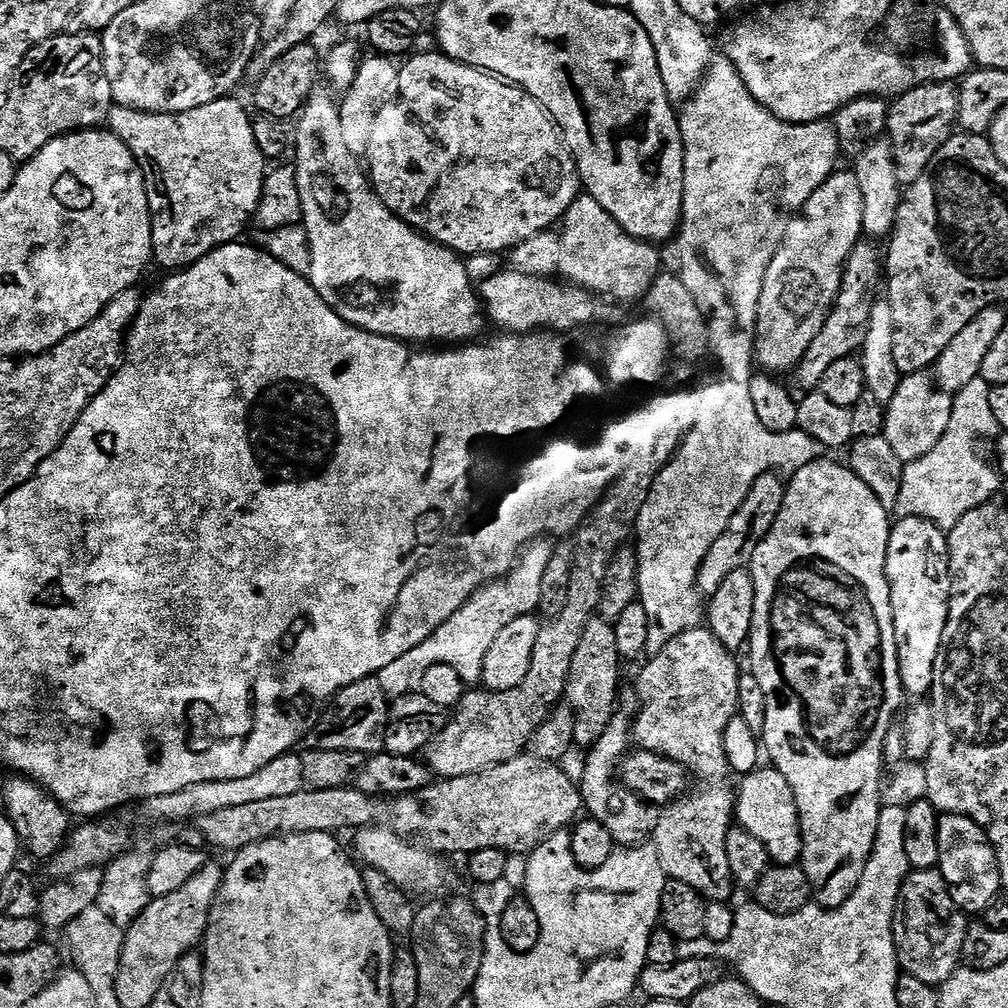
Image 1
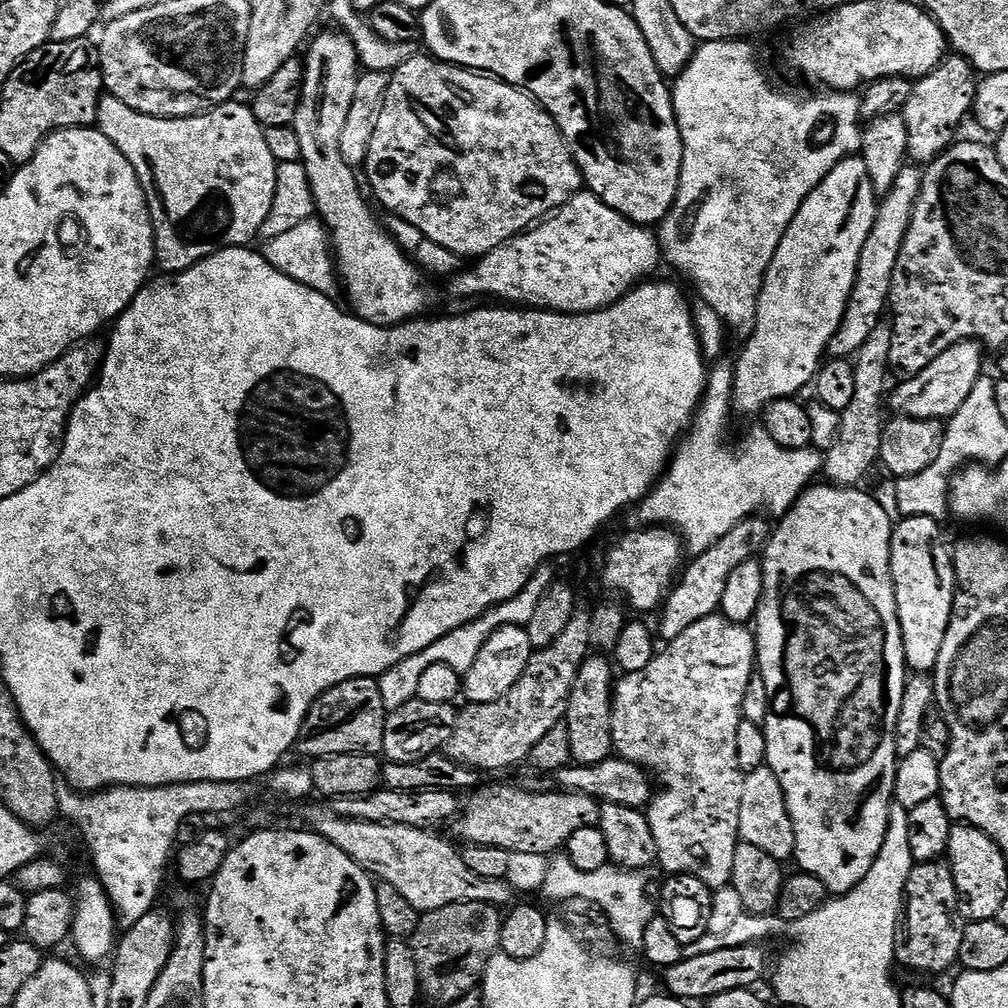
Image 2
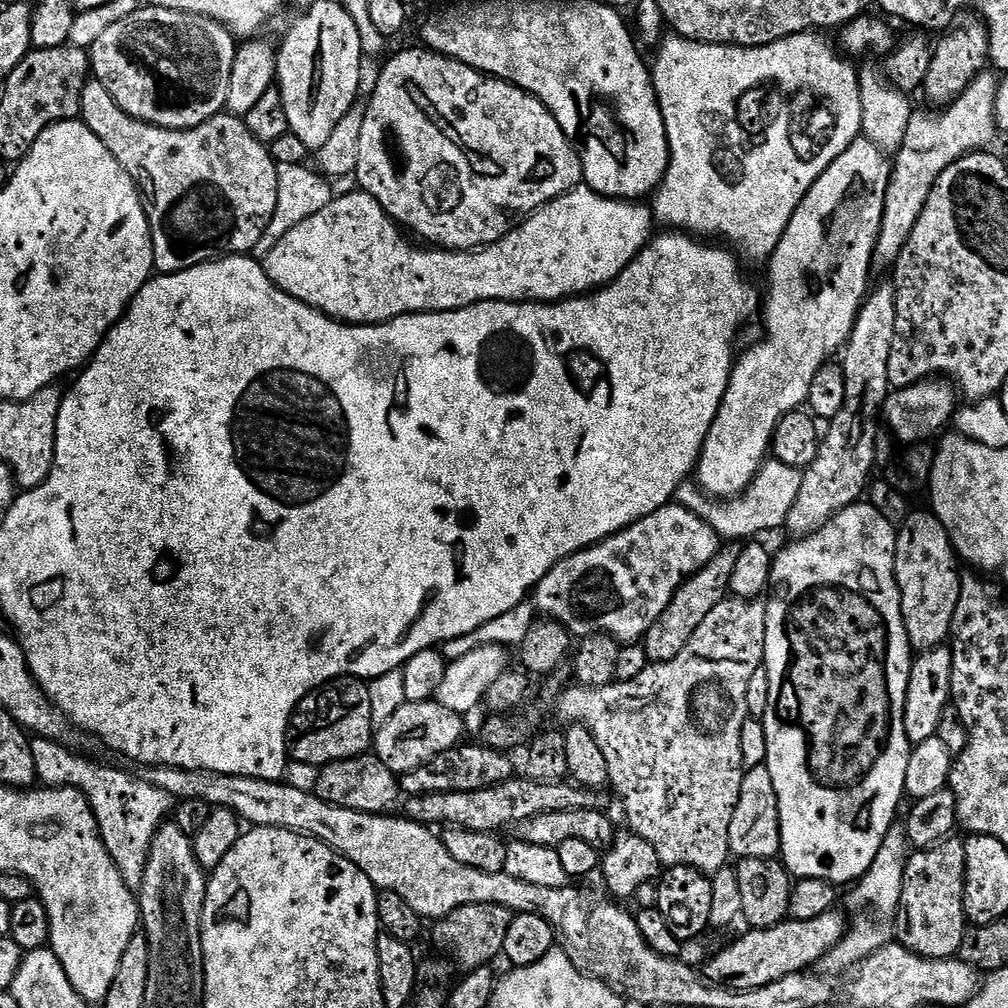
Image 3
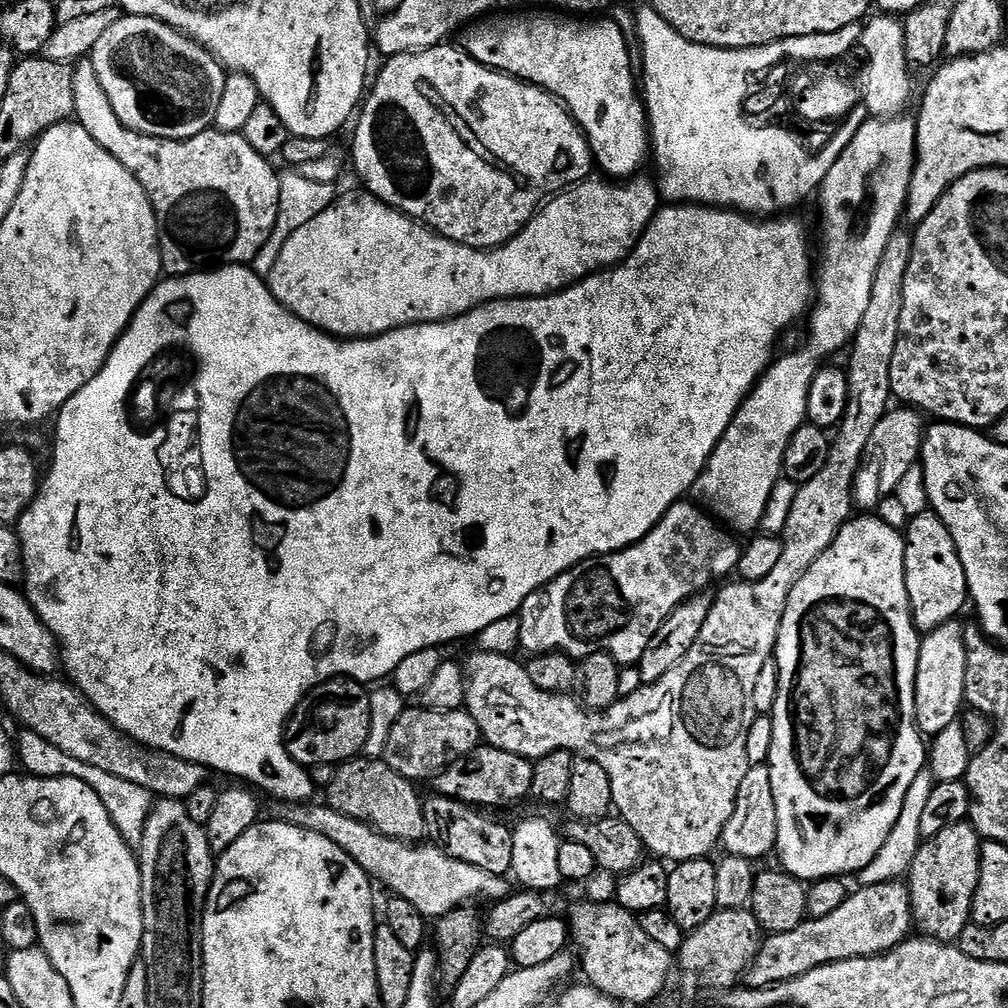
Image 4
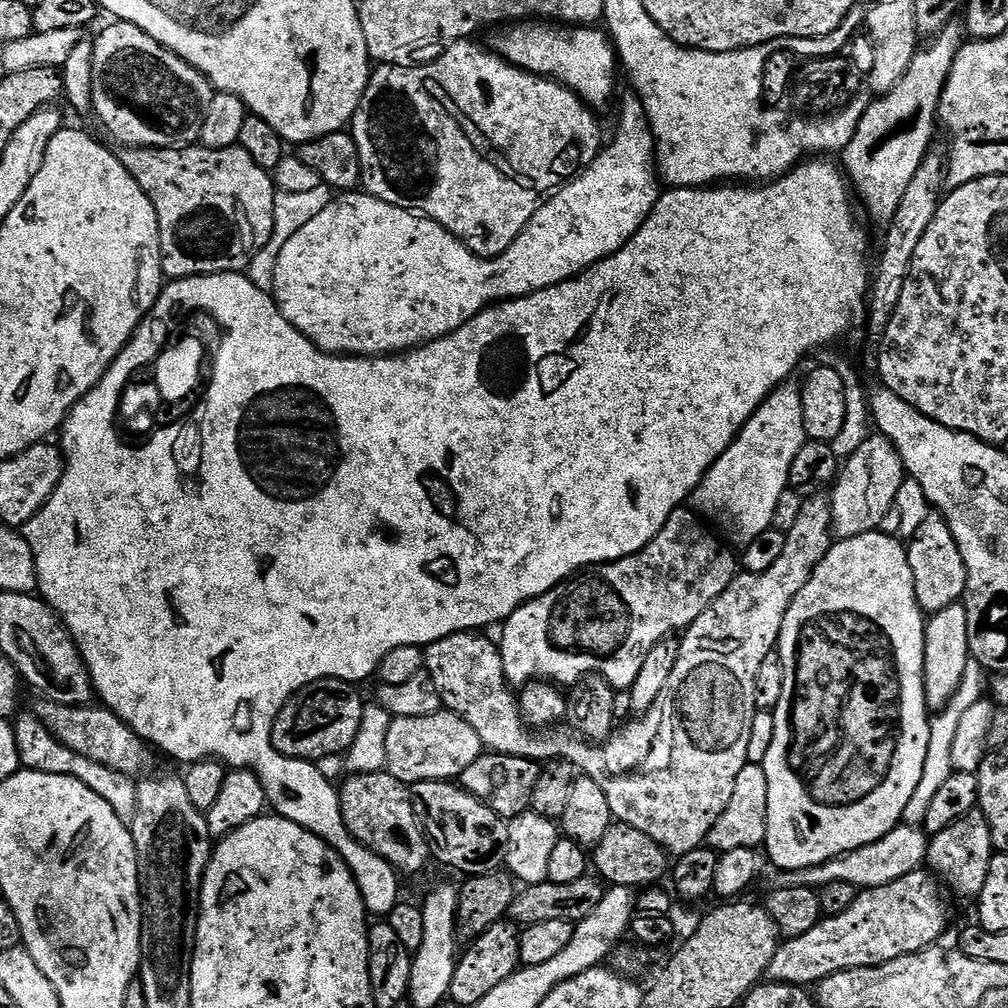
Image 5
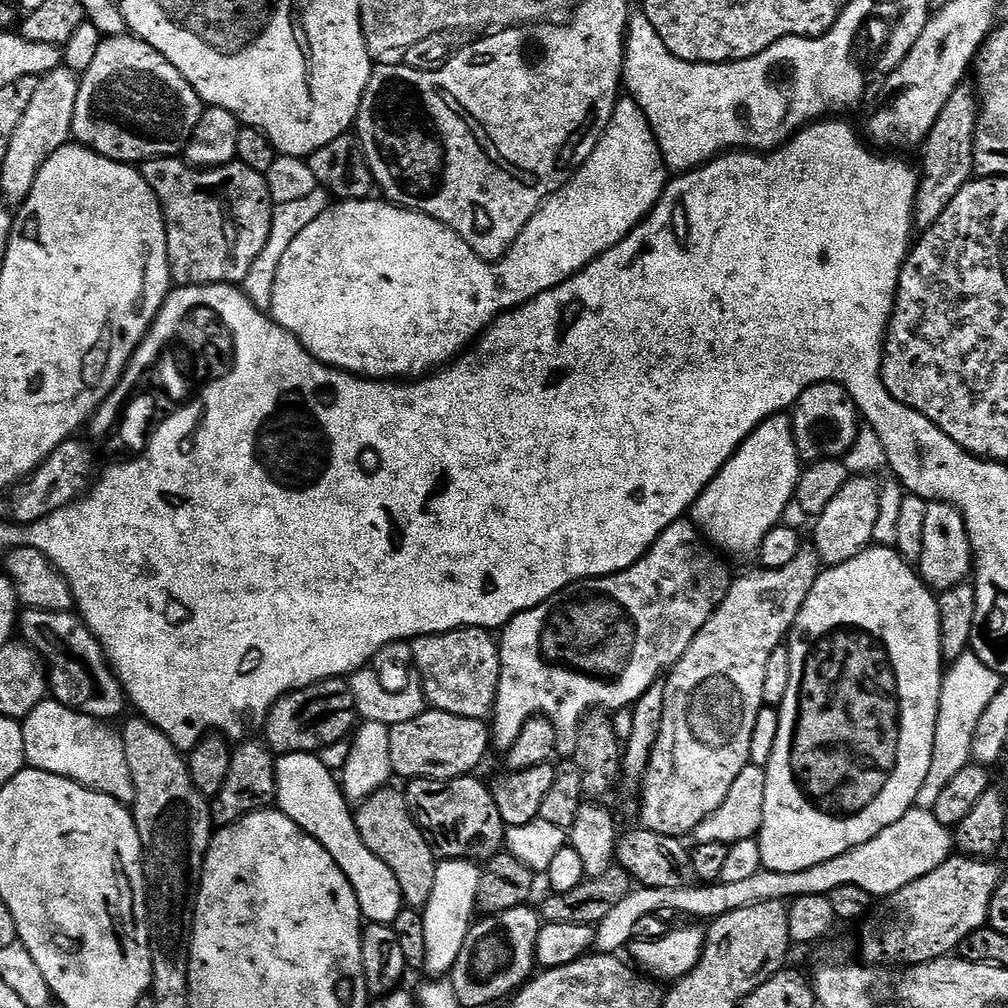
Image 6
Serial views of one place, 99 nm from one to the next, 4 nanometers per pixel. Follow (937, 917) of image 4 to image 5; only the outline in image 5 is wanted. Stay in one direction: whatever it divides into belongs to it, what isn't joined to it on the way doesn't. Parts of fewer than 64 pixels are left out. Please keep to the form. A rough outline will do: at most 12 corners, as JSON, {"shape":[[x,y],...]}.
{"shape":[[977,810],[929,839],[926,864],[962,899],[986,886],[994,845]]}

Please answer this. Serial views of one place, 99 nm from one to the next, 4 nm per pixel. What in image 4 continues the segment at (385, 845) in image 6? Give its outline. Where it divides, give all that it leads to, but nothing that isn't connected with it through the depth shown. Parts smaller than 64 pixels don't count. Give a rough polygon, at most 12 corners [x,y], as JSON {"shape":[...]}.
{"shape":[[383,758],[345,760],[329,808],[383,836],[425,839],[417,785]]}

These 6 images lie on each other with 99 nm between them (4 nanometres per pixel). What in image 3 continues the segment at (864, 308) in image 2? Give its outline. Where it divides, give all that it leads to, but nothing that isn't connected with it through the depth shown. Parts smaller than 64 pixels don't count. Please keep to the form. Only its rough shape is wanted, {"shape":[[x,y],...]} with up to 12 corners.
{"shape":[[997,77],[953,104],[913,111],[895,153],[872,255],[895,269],[954,162],[995,136]]}

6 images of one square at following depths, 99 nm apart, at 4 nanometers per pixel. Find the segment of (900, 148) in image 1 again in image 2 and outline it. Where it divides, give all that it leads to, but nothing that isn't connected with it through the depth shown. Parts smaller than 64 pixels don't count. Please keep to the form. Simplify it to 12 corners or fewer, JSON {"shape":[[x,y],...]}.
{"shape":[[945,55],[913,83],[908,154],[931,164],[952,147],[976,97],[976,69]]}

